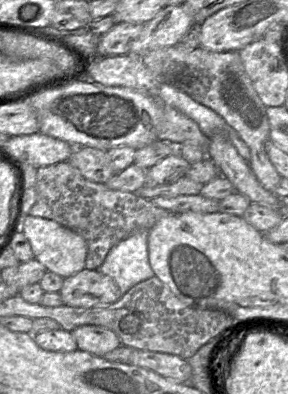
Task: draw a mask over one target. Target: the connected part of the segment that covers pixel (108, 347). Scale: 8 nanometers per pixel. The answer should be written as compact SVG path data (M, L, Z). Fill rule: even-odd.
M82 325L71 331L79 350L103 357L106 353L120 347L117 334L107 328L95 325Z

